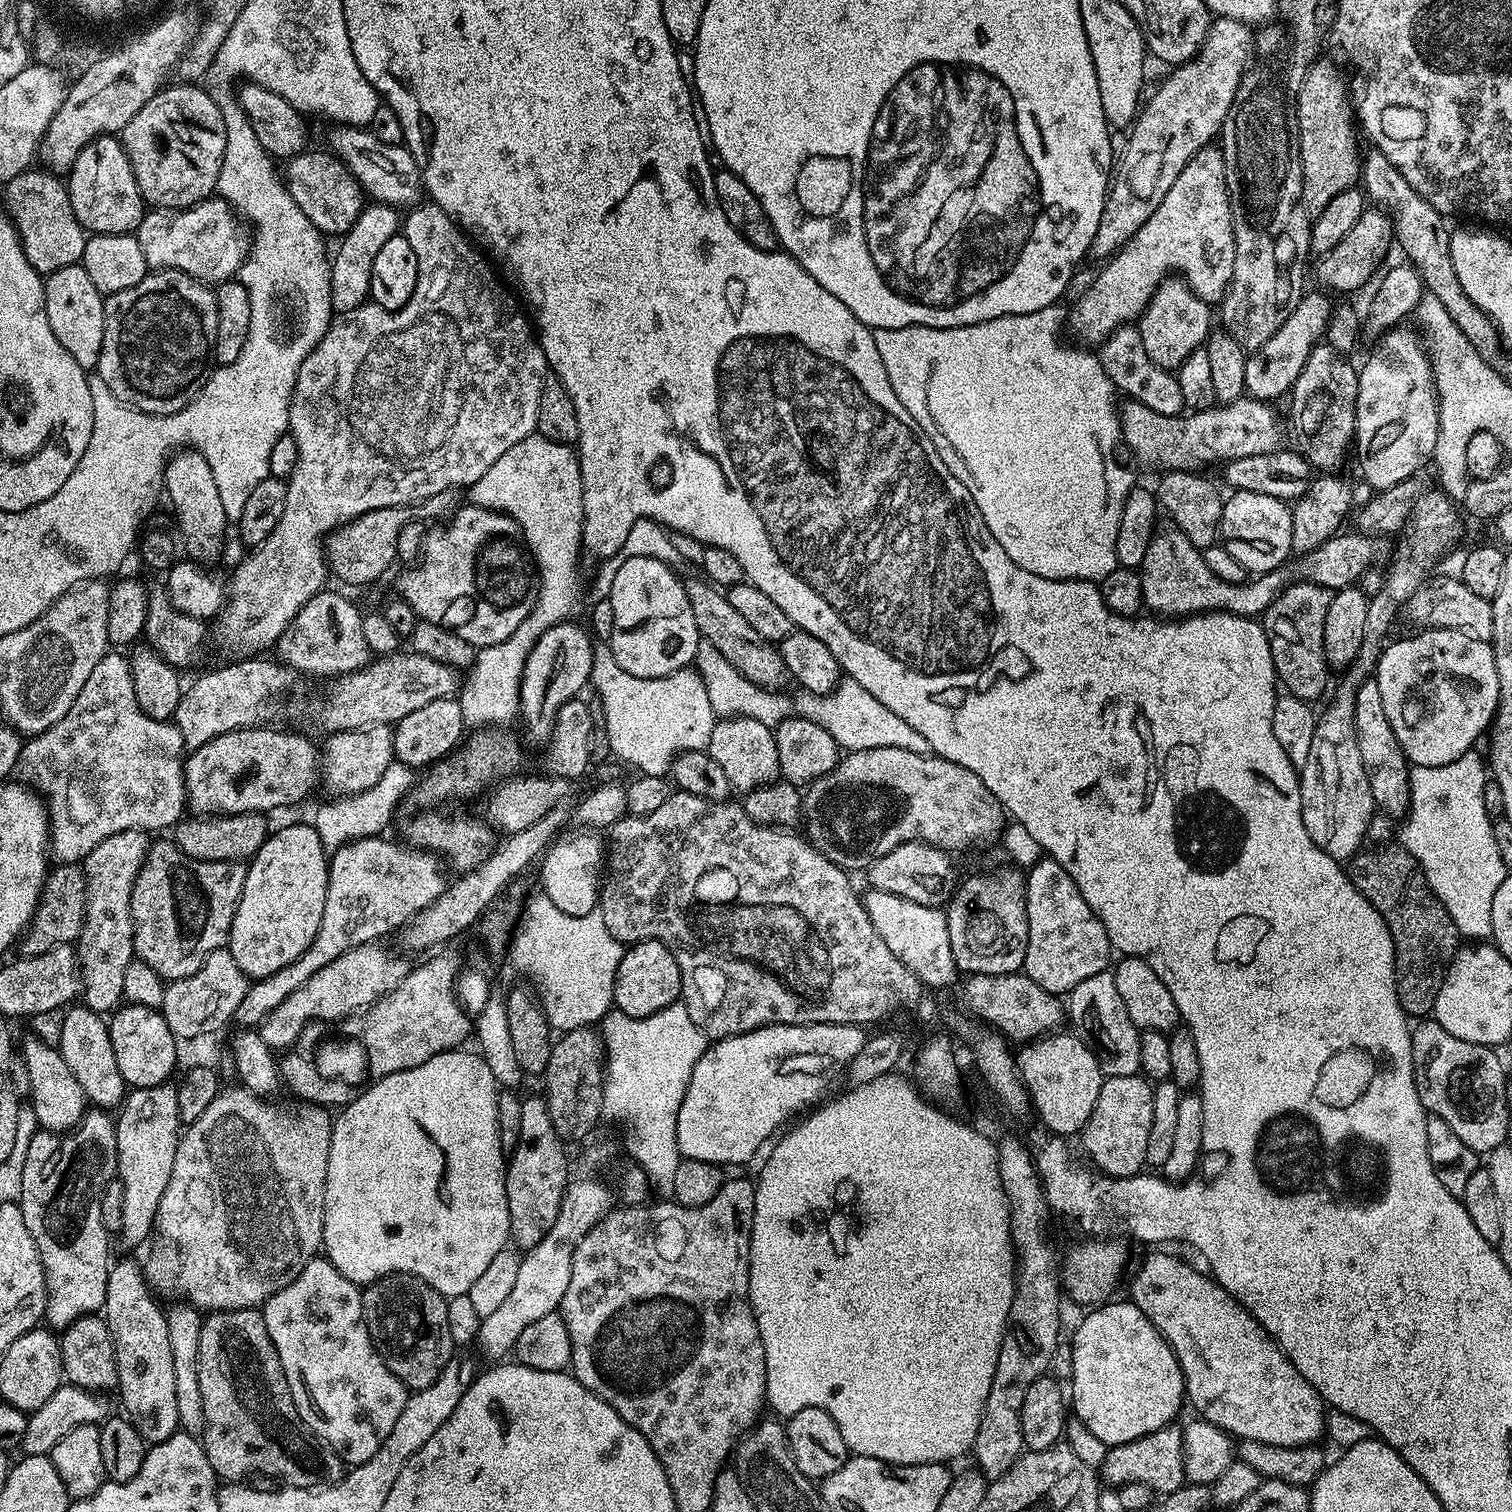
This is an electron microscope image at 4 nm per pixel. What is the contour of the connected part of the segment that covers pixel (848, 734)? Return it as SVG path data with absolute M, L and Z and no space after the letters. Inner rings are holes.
M844 678L832 691L824 696L813 696L812 693L801 691L796 700L795 711L808 720L822 725L836 739L836 743L844 750L857 748L901 748L911 752L927 753L929 751L926 738L918 734L894 710L886 710L874 694L862 690L858 682Z

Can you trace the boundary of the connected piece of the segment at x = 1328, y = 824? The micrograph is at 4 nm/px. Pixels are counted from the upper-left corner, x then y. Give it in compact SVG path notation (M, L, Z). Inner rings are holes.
M1388 616L1388 621L1393 624L1384 624L1384 632L1376 632L1380 624L1366 624L1358 654L1343 671L1334 698L1317 717L1309 757L1298 772L1303 825L1311 840L1338 862L1349 861L1363 847L1362 840L1376 811L1369 776L1362 762L1361 750L1358 749L1354 706L1357 704L1358 690L1376 673L1397 618Z

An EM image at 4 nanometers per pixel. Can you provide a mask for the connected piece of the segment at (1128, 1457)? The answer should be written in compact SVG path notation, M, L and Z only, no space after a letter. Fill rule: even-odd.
M1165 1426L1156 1432L1143 1436L1141 1440L1131 1440L1125 1444L1113 1444L1108 1449L1104 1464L1098 1470L1105 1485L1119 1486L1130 1482L1142 1482L1152 1488L1153 1493L1167 1494L1184 1487L1184 1433L1179 1427Z

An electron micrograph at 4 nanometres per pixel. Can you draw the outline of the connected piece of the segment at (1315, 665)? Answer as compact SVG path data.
M1292 582L1262 616L1264 631L1267 632L1268 641L1272 647L1277 681L1288 693L1305 702L1316 702L1316 699L1328 688L1330 665L1324 649L1324 627L1326 626L1326 610L1330 610L1333 595L1333 589L1324 588L1321 584Z

